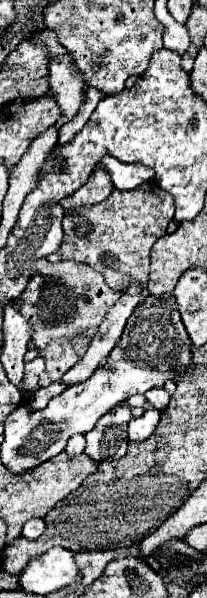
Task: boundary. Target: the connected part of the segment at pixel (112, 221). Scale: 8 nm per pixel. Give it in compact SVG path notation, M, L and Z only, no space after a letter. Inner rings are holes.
M146 181L130 191L114 189L112 197L102 203L76 207L64 213L64 241L58 251L46 259L72 259L78 263L86 263L92 269L98 269L104 275L108 287L114 291L124 291L130 281L140 281L146 287L150 273L150 249L162 235L166 235L166 227L172 217L172 195L162 191L156 181Z

